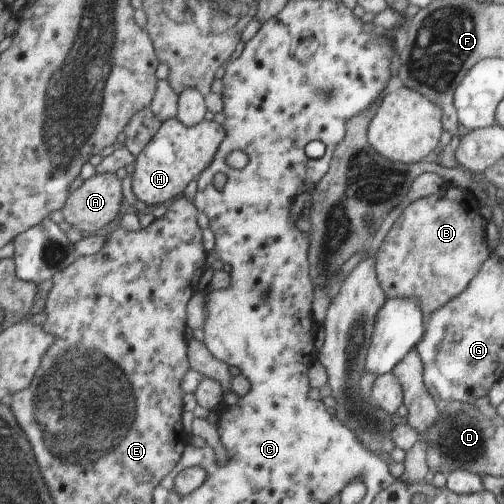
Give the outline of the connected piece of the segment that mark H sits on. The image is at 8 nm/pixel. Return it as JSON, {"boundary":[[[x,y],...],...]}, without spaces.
{"boundary":[[[176,117],[162,122],[158,133],[135,158],[132,176],[132,191],[139,201],[146,205],[171,203],[184,192],[216,156],[224,141],[224,128],[215,121],[203,121],[192,128],[186,128]]]}

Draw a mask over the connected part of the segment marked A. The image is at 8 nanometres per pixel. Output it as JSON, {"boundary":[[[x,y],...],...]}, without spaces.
{"boundary":[[[114,173],[96,174],[73,190],[62,210],[62,216],[80,233],[94,232],[116,218],[120,202],[122,182]]]}

